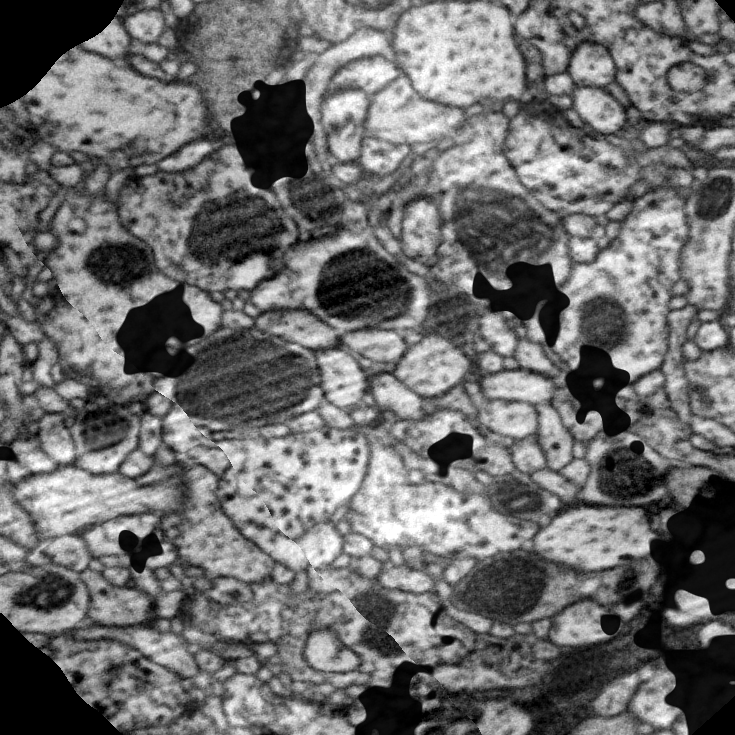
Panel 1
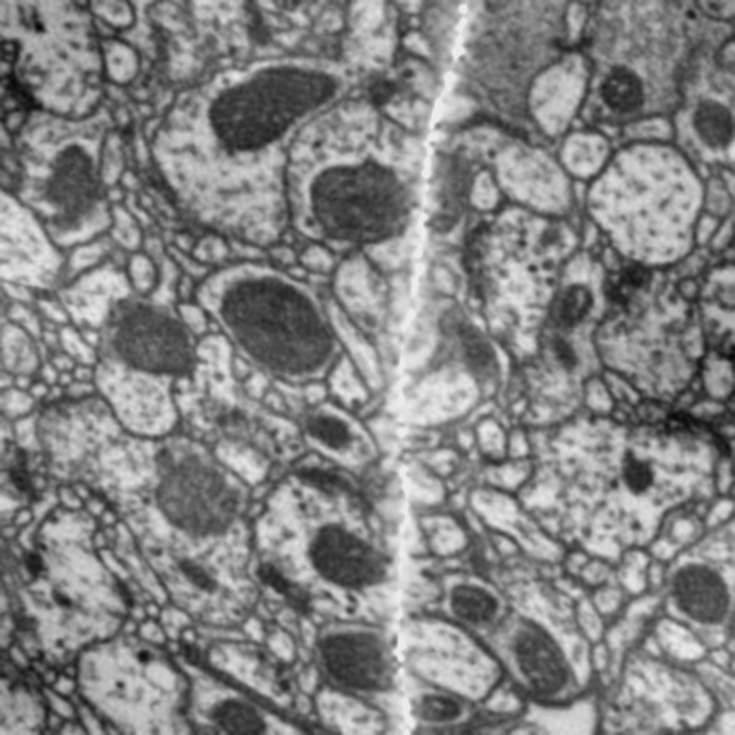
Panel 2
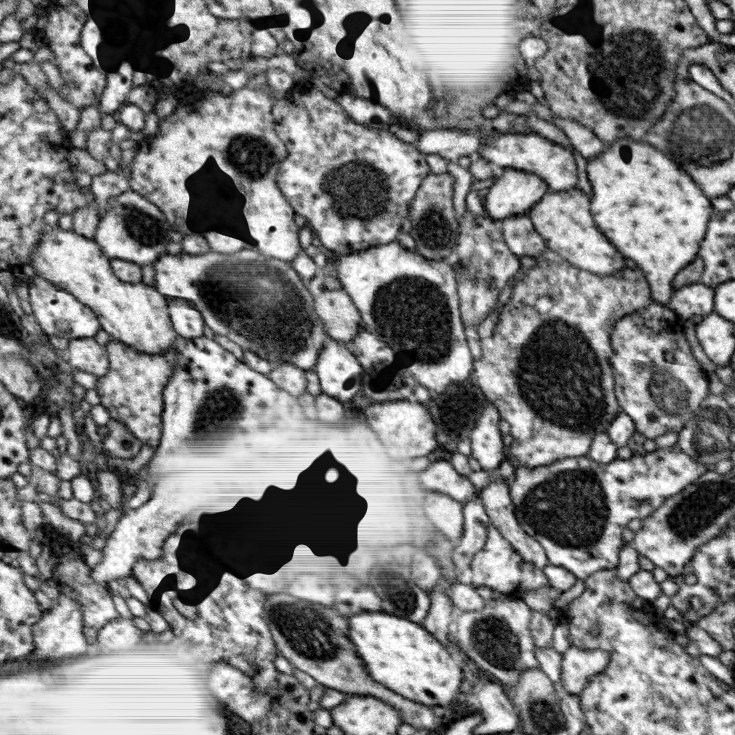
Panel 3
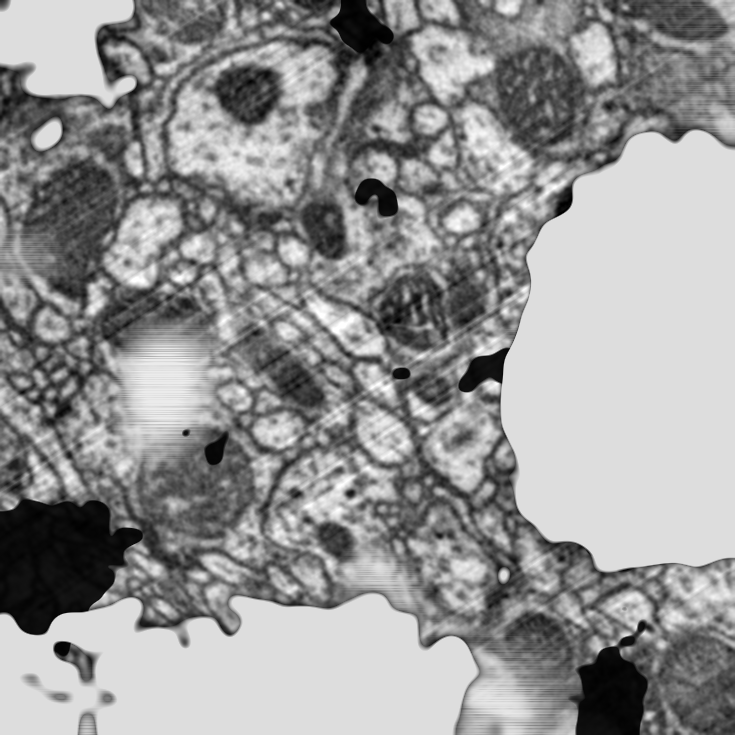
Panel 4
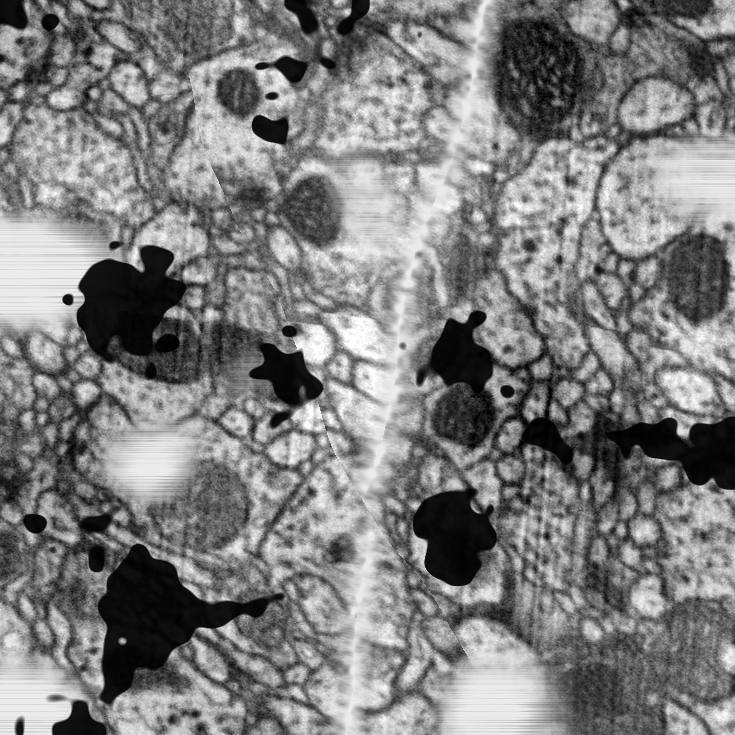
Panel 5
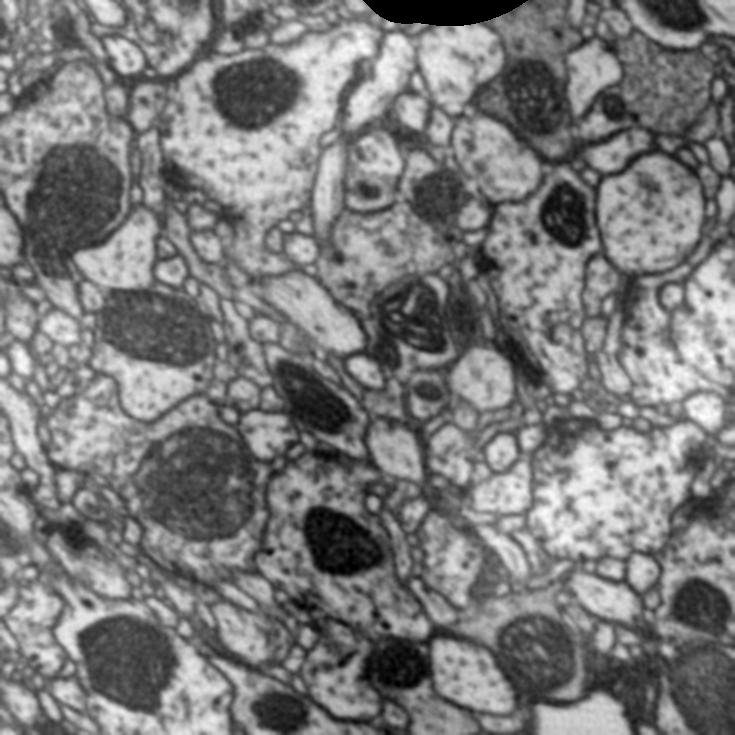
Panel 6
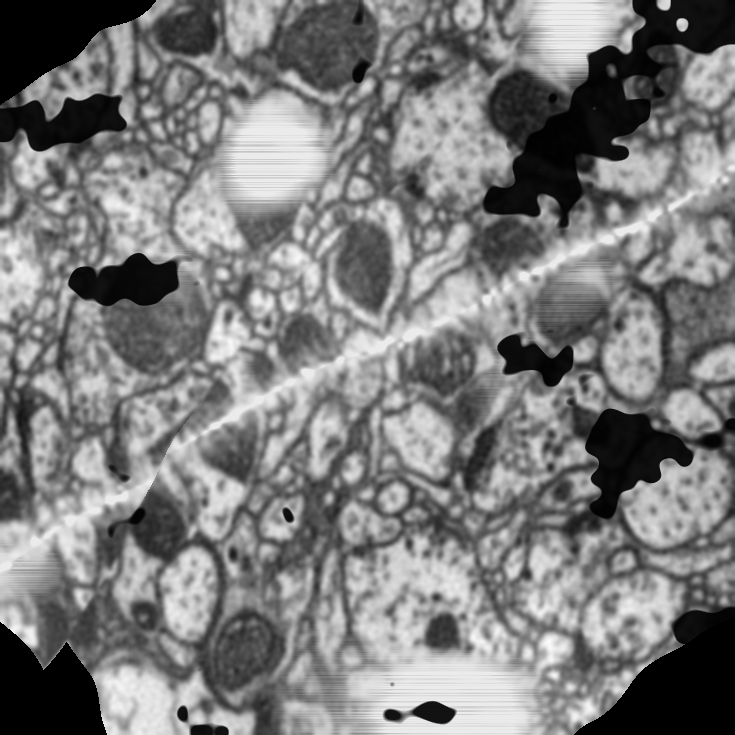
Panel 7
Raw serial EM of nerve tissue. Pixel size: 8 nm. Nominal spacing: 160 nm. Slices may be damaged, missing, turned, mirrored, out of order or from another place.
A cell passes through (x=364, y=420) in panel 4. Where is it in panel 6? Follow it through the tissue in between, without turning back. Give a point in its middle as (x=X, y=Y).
(x=393, y=447)

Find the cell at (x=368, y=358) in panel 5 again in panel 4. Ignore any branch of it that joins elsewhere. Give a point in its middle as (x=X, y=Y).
(x=360, y=335)

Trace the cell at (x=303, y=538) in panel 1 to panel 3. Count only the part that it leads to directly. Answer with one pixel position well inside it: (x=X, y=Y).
(x=141, y=534)

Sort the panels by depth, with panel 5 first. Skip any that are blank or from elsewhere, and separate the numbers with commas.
5, 4, 6, 7, 2, 1, 3

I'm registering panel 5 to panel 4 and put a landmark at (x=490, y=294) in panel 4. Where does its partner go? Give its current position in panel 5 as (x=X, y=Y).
(x=486, y=270)

